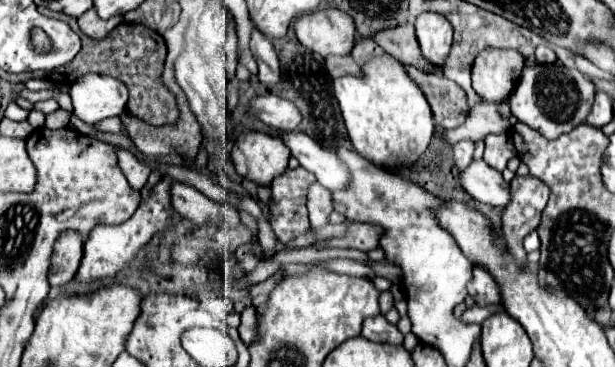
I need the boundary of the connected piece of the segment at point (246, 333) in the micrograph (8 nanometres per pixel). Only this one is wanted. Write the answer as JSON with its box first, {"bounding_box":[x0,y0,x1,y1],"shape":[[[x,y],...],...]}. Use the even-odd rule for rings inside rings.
{"bounding_box":[238,305,256,345],"shape":[[[252,305],[242,311],[242,323],[238,327],[238,333],[246,345],[254,343],[254,339],[256,339],[256,309]]]}

